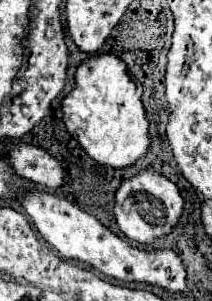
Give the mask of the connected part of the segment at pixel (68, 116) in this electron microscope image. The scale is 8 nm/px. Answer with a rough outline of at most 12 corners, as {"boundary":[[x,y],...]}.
{"boundary":[[115,55],[77,67],[63,123],[91,159],[151,145],[141,85]]}

